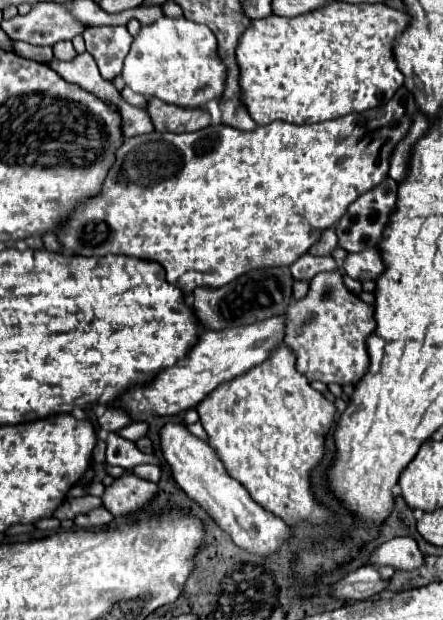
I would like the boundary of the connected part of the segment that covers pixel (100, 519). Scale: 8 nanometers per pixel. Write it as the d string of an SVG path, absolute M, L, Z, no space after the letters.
M97 508L97 510L91 510L91 512L89 512L89 514L85 514L85 516L75 518L75 524L77 524L79 528L107 526L109 522L113 522L113 516L111 516L111 512L107 512L105 508Z

